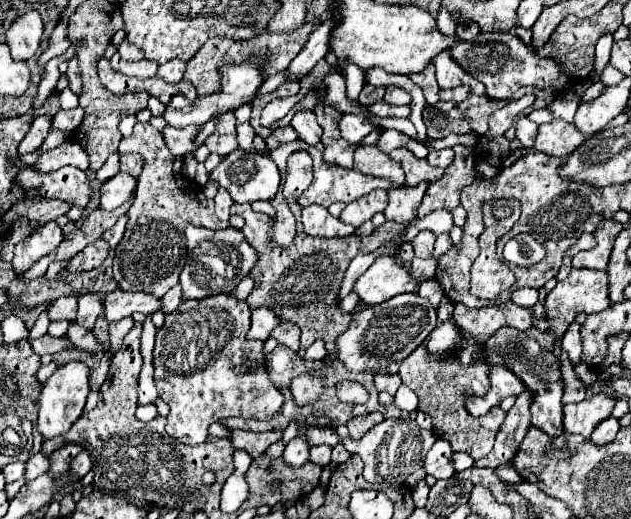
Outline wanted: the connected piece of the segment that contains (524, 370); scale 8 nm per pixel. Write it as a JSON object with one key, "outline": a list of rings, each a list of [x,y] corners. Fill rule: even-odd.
{"outline":[[[527,339],[523,341],[523,353],[521,357],[511,357],[507,361],[507,367],[513,373],[519,373],[519,377],[523,377],[523,383],[535,391],[535,401],[531,405],[531,423],[533,427],[545,431],[551,437],[557,437],[563,433],[563,405],[561,405],[561,397],[563,397],[563,379],[561,379],[561,371],[557,367],[557,359],[553,353],[543,353],[543,349],[539,349],[535,345],[535,341]]]}

